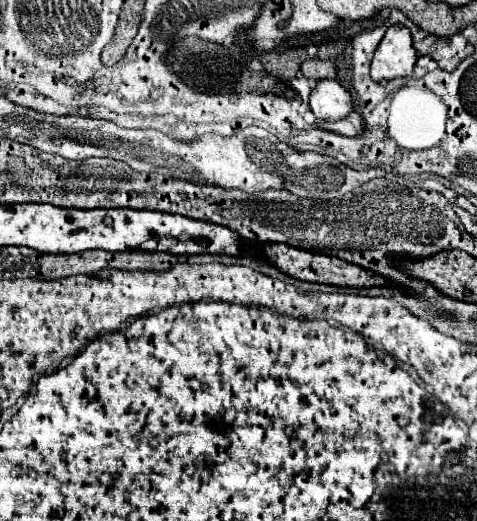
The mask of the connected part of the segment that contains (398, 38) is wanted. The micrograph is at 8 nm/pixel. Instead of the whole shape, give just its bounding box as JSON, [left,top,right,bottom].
[370,24,418,82]

